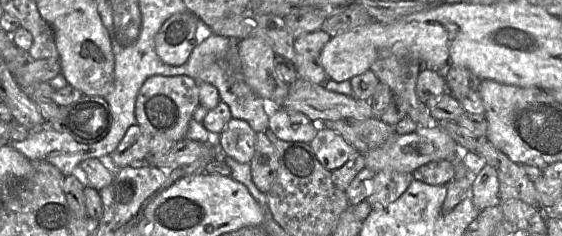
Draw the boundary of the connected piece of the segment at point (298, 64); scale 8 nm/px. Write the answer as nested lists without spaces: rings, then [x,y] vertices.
[[[322,29],[304,34],[294,40],[295,69],[298,77],[311,83],[324,85],[328,80],[321,61],[320,53],[331,37]]]

